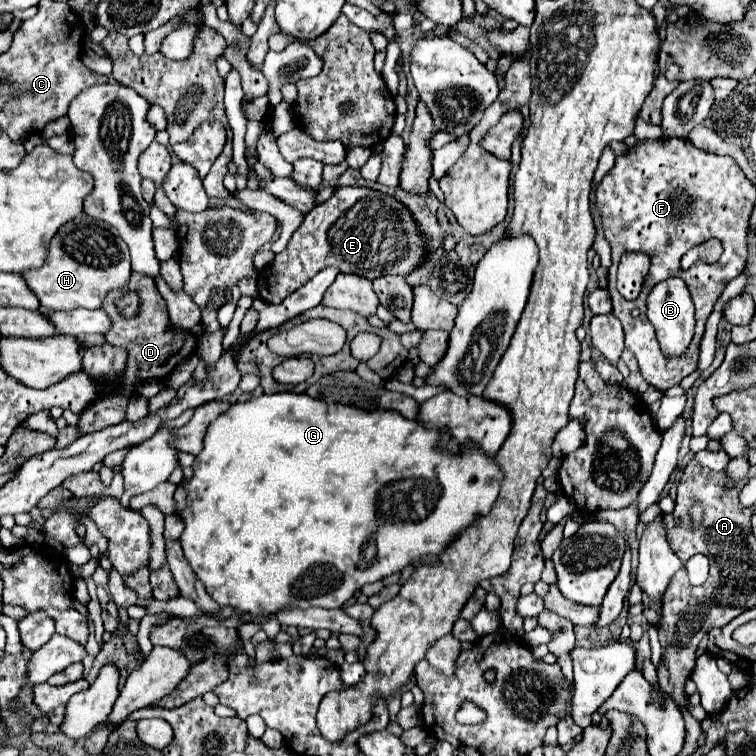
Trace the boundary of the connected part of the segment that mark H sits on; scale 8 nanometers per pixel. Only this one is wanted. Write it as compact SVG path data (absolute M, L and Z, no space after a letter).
M86 214L66 222L50 240L44 266L20 272L28 288L38 296L42 310L100 308L108 290L124 288L130 278L130 254L118 230Z

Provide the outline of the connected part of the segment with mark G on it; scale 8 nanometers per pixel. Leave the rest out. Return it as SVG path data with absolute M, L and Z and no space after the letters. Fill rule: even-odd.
M288 390L278 394L262 394L260 398L250 398L246 402L236 402L208 426L204 448L192 464L192 478L182 480L174 492L176 514L184 522L184 530L178 538L184 558L188 560L192 572L204 584L212 600L220 606L234 608L238 614L268 616L286 608L340 608L364 584L382 580L402 570L410 562L418 562L426 556L440 556L444 544L454 540L454 536L458 536L462 528L468 528L478 516L490 512L500 492L502 472L498 464L494 464L494 458L488 458L474 446L456 456L444 454L440 450L440 444L446 444L448 438L450 436L446 430L426 430L416 420L406 420L390 410L366 412L354 406L326 404L306 394L294 394Z

